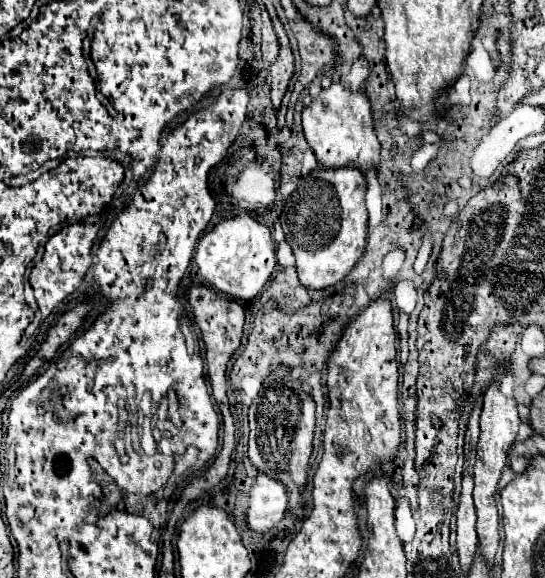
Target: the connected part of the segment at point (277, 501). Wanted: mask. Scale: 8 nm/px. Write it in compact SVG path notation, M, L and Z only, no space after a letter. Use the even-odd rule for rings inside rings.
M258 474L258 480L250 490L248 508L250 530L254 530L260 536L268 534L284 518L286 504L288 504L286 488L274 478Z

